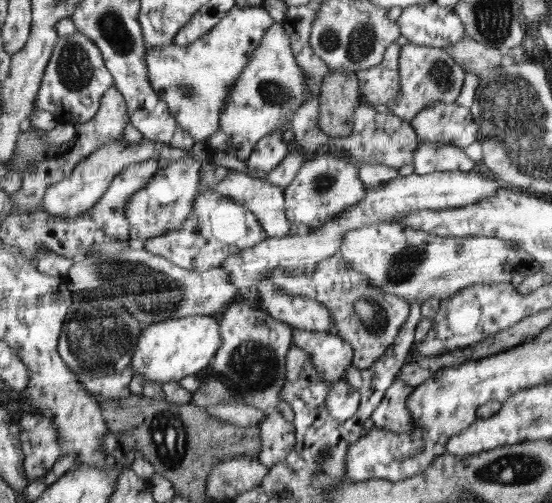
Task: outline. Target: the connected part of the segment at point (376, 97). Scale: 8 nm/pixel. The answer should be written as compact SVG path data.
M396 42L391 43L380 65L356 71L367 104L374 107L385 105L388 100L396 98L396 94L403 91L397 67L397 54L400 53L400 47Z

